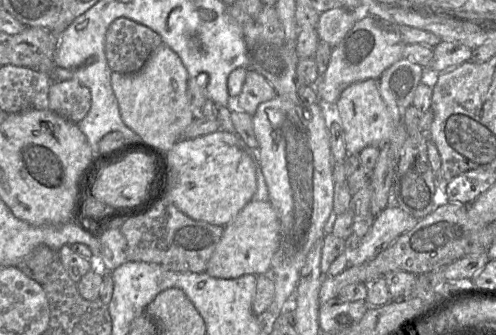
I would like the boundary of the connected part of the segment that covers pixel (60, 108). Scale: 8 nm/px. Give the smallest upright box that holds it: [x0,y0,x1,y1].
[48,79,91,124]

